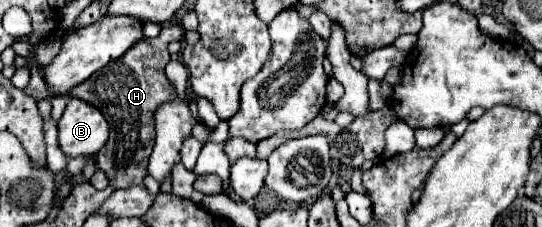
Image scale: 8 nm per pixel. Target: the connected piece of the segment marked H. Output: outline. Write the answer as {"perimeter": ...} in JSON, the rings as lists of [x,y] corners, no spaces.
{"perimeter":[[[146,40],[146,48],[138,50],[140,46],[136,46],[136,68],[124,68],[124,74],[92,74],[88,80],[66,92],[66,96],[80,98],[106,116],[110,124],[110,138],[96,158],[98,168],[104,170],[110,184],[116,184],[118,188],[140,184],[148,174],[148,158],[156,138],[154,112],[160,104],[176,98],[172,84],[164,76],[164,66],[170,62],[170,42],[174,40]]]}

